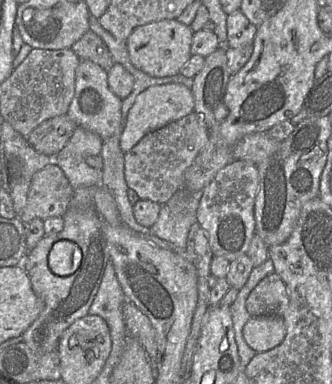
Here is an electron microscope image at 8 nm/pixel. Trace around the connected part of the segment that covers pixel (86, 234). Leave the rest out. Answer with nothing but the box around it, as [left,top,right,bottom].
[22,201,110,355]

